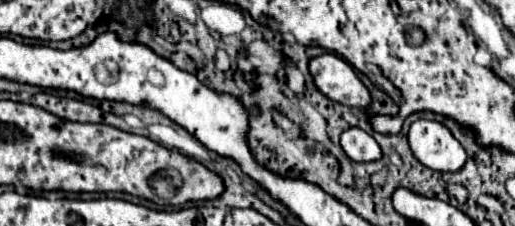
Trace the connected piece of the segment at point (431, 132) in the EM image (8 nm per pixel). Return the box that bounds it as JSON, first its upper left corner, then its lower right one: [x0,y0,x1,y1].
[409,123,467,171]

